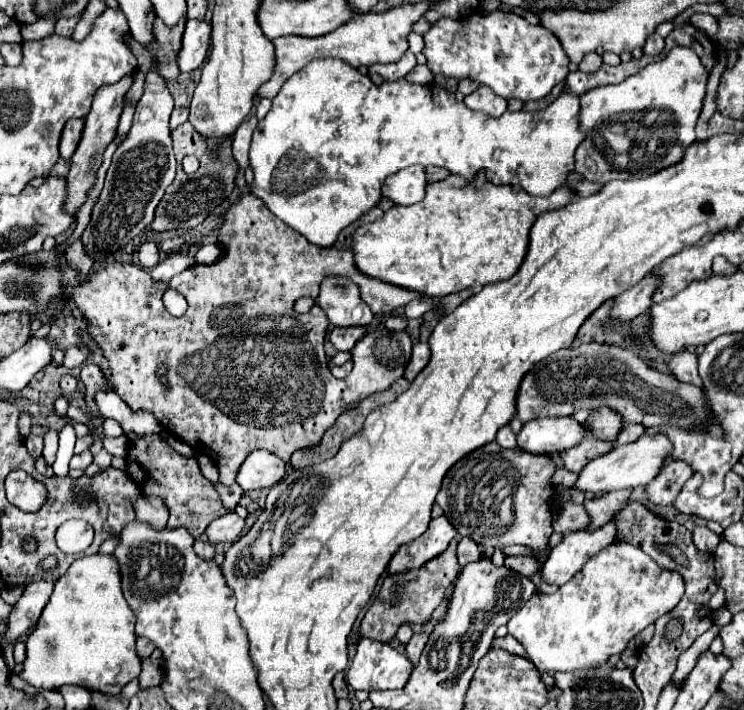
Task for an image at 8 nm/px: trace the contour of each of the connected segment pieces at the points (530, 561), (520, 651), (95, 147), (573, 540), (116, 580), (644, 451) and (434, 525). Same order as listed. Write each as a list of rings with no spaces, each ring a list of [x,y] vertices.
[[[506,556],[506,566],[528,578],[538,572],[538,560],[532,556]]]
[[[510,634],[504,636],[504,638],[494,638],[492,648],[502,648],[502,650],[506,650],[506,652],[512,652],[512,654],[518,654],[518,656],[526,656],[526,652],[524,652],[524,648],[520,646],[520,642],[516,642],[516,638],[510,636]]]
[[[126,74],[120,82],[102,86],[102,88],[96,92],[96,96],[94,96],[92,110],[90,110],[90,114],[86,116],[86,128],[84,128],[80,146],[76,148],[76,156],[72,156],[72,168],[70,168],[68,176],[66,176],[66,178],[68,178],[68,194],[72,194],[72,198],[68,200],[68,208],[72,210],[72,214],[76,214],[76,210],[84,204],[86,190],[92,188],[92,184],[94,184],[96,170],[98,170],[100,164],[102,164],[102,154],[104,154],[106,146],[114,140],[116,128],[118,128],[118,118],[120,118],[122,108],[124,108],[124,96],[126,96],[126,92],[130,90],[132,82],[134,82],[134,74]]]
[[[608,522],[594,532],[572,532],[566,534],[564,540],[554,546],[542,566],[542,582],[562,586],[566,584],[594,554],[614,542],[616,528]]]
[[[94,554],[78,558],[72,562],[68,572],[54,584],[50,602],[46,604],[34,632],[26,640],[26,658],[18,676],[36,690],[58,690],[66,684],[78,684],[90,692],[118,694],[122,686],[126,686],[132,678],[140,674],[140,658],[134,648],[134,624],[136,614],[128,606],[122,592],[118,558],[114,554]]]
[[[644,434],[632,444],[614,446],[608,454],[592,460],[582,472],[576,482],[576,488],[582,492],[612,492],[612,490],[624,490],[624,488],[638,488],[646,486],[660,474],[660,470],[670,462],[672,454],[672,442],[666,434]]]
[[[438,516],[430,522],[428,530],[414,542],[402,544],[396,554],[392,556],[388,570],[390,574],[398,574],[404,570],[412,570],[412,568],[420,568],[422,564],[426,564],[428,560],[432,560],[434,556],[442,554],[450,540],[456,538],[456,530],[452,528],[452,524],[448,522],[448,518]]]

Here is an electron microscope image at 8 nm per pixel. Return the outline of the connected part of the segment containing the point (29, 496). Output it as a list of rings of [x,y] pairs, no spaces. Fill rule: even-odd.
[[[14,470],[6,476],[6,496],[20,510],[36,512],[48,500],[48,490],[24,470]]]

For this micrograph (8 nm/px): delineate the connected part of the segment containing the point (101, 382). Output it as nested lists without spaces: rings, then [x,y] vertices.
[[[84,364],[84,366],[82,366],[82,372],[80,372],[80,380],[82,380],[84,386],[86,386],[86,410],[88,410],[92,416],[104,420],[104,416],[100,414],[100,410],[98,410],[98,406],[96,406],[94,394],[98,394],[98,392],[110,392],[110,390],[112,390],[110,380],[104,376],[102,368],[96,366],[96,364]]]

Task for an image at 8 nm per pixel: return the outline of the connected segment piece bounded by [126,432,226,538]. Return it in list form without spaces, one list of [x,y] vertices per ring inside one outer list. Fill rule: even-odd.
[[[134,432],[126,434],[128,438],[128,454],[126,454],[126,472],[130,474],[132,482],[136,482],[138,490],[144,496],[156,496],[162,498],[170,518],[168,518],[168,528],[186,528],[194,538],[198,538],[206,526],[226,514],[220,502],[220,494],[214,488],[210,480],[204,478],[200,472],[198,460],[196,458],[186,458],[178,452],[174,452],[166,440],[160,438],[160,434],[146,434],[138,436]]]

